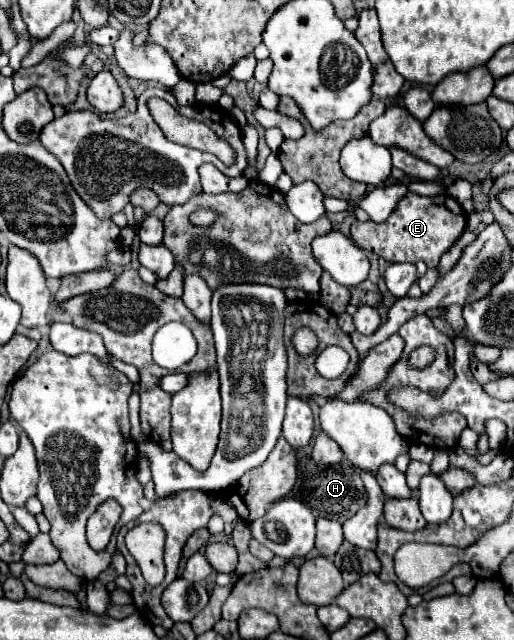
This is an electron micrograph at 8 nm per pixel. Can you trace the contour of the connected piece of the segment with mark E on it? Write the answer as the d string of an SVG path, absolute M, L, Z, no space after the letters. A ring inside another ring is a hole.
M408 192L396 204L394 212L380 224L376 222L354 222L350 228L352 240L356 246L378 254L388 262L410 262L416 264L424 260L430 268L438 266L440 256L460 238L466 228L466 216L462 206L450 196L438 196L438 204L434 198L424 198L414 192Z

